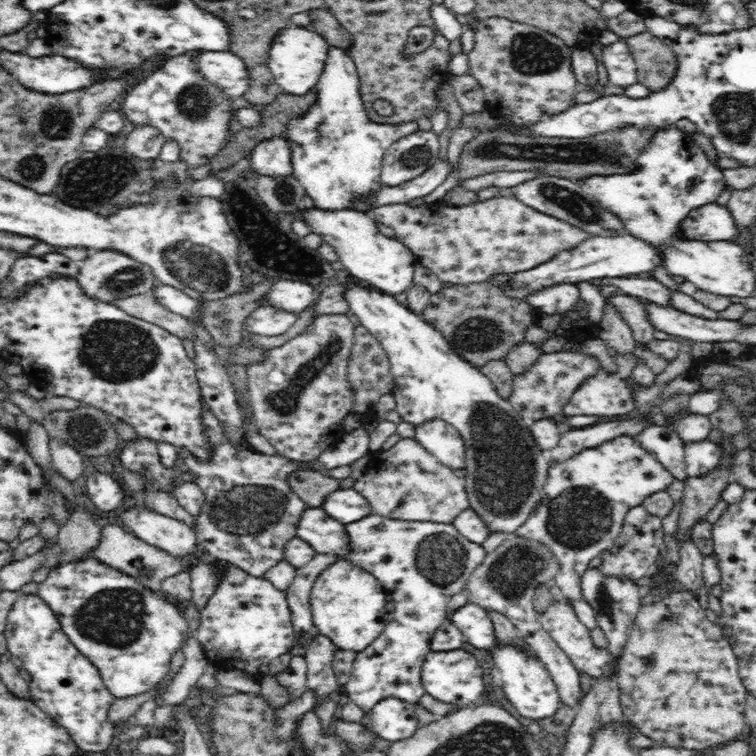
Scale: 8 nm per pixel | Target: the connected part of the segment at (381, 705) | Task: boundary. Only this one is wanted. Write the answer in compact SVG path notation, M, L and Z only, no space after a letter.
M394 697L380 700L370 712L372 731L391 743L410 738L418 730L414 706Z

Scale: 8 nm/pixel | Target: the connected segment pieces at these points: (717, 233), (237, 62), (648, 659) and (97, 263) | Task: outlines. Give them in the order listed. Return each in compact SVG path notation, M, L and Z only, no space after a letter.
M717 203L694 208L681 222L681 233L702 241L742 241L745 230L735 225L732 213Z
M199 52L195 68L230 98L242 97L249 89L246 64L232 52Z
M672 591L660 601L650 604L644 604L640 608L633 624L634 630L629 634L626 644L621 650L618 658L618 676L619 699L621 709L626 720L636 727L644 736L651 738L657 742L658 746L675 746L676 748L685 748L686 750L704 750L705 748L714 747L717 743L728 742L734 739L738 734L748 731L746 723L744 723L744 711L746 708L745 698L746 689L742 685L740 672L736 655L724 636L723 629L717 624L713 624L708 620L705 610L702 610L696 596L690 591Z
M115 250L91 252L86 259L80 261L74 277L86 296L108 303L114 303L114 300L126 296L150 294L155 286L161 284L148 266Z

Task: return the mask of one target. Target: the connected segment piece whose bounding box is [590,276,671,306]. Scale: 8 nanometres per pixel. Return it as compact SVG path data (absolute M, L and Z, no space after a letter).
M640 276L595 278L590 282L598 287L613 284L619 288L619 293L622 295L634 296L662 306L670 306L671 290L653 276L645 278Z

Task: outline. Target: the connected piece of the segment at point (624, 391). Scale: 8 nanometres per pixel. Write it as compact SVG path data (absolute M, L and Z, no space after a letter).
M602 370L589 376L580 386L572 393L570 400L563 406L561 417L566 416L602 416L604 418L619 418L633 415L636 408L634 401L634 391L632 387L620 377L619 373L608 373Z

